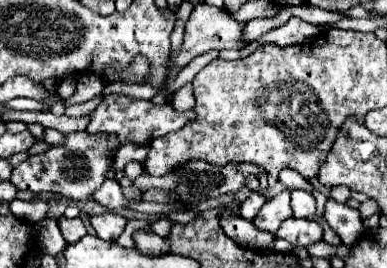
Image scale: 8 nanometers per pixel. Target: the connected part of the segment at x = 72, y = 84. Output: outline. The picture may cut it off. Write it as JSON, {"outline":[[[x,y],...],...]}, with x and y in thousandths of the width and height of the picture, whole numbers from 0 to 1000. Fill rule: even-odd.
{"outline":[[[191,295],[160,302],[160,310],[150,317],[150,332],[145,332],[145,347],[155,354],[155,369],[165,369],[165,377],[171,377],[176,362],[186,362],[191,340],[196,340],[196,302],[191,302]]]}

